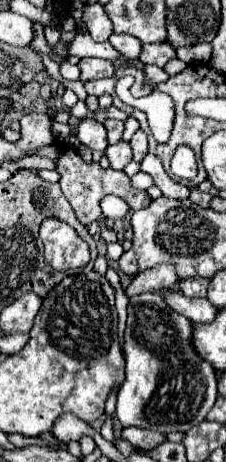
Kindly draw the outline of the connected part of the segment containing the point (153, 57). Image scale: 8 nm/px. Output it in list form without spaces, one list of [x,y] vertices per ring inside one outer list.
[[[152,43],[152,45],[144,45],[142,47],[140,61],[142,63],[154,63],[158,67],[164,67],[174,57],[176,57],[176,49],[170,47],[168,43]]]

